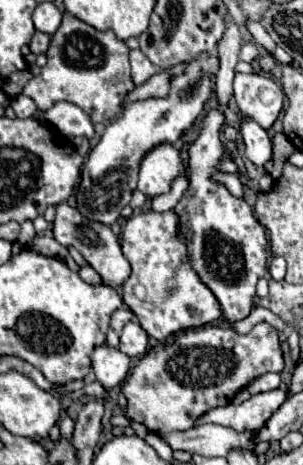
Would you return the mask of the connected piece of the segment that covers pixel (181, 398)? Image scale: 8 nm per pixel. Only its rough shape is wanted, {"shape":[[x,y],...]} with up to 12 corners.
{"shape":[[215,324],[151,348],[121,392],[155,434],[189,430],[265,372],[277,330]]}

